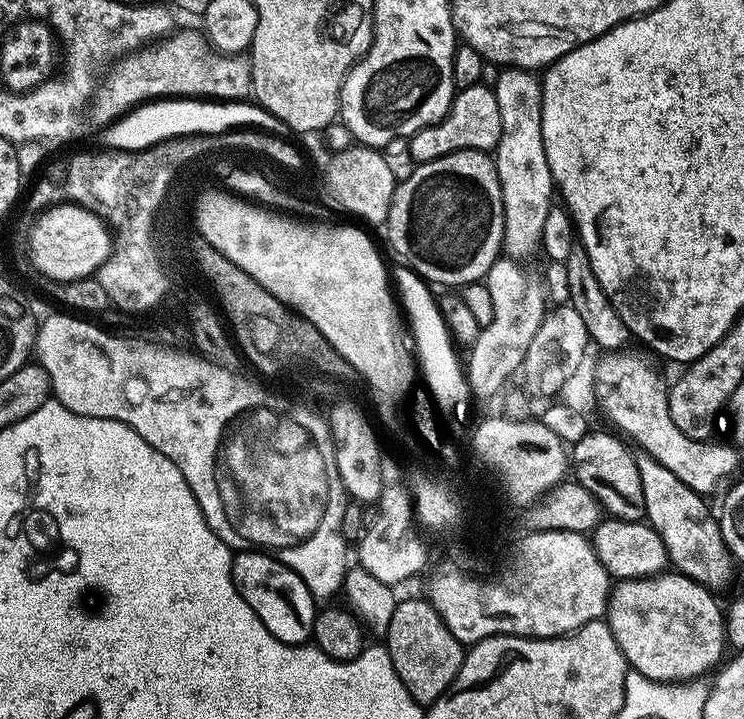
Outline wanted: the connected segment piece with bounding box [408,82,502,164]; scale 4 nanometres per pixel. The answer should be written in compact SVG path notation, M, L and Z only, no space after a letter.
M484 82L459 89L453 95L452 105L439 122L431 124L421 132L416 132L408 140L410 154L417 164L434 162L434 158L442 158L446 154L454 154L462 150L478 150L491 153L502 135L502 114L498 114L498 98L491 87Z

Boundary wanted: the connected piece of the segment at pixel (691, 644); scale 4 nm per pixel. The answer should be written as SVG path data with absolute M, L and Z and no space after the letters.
M665 570L659 576L643 576L637 580L621 580L611 585L606 609L606 623L614 634L624 659L635 671L651 680L682 682L701 677L725 649L725 613L716 605L711 591L697 580L675 570Z

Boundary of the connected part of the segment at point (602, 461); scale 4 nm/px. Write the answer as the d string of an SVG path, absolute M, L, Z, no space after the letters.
M589 430L580 441L571 445L570 468L571 471L576 471L574 479L576 483L586 486L590 494L594 494L601 509L611 519L643 521L645 515L642 478L638 474L636 456L633 449L619 435L608 432Z

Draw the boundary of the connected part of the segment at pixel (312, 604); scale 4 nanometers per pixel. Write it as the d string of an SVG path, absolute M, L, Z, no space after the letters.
M240 550L232 558L232 581L246 598L246 606L262 618L262 626L287 644L307 644L312 640L312 627L316 621L318 601L312 596L306 582L298 578L294 570L266 552L259 550Z

